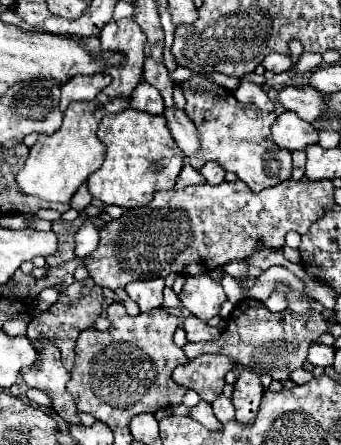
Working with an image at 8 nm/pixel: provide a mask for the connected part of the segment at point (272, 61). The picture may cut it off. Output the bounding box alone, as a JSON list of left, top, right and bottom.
[263,53,293,73]

